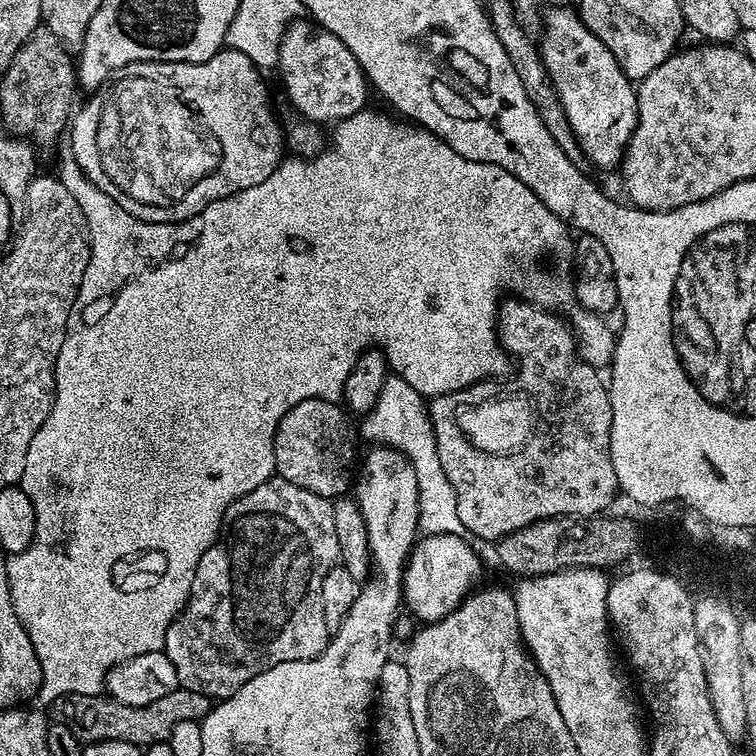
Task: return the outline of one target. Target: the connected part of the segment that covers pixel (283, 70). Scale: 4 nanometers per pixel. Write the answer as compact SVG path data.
M297 18L288 25L280 43L280 80L288 100L301 112L303 119L324 126L327 120L339 122L355 112L365 111L369 85L358 58L334 34L323 30L312 32L307 19Z

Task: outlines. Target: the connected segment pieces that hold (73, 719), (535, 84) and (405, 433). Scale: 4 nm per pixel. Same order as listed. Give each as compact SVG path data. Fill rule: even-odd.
M177 686L170 694L150 702L146 706L126 706L122 702L113 700L107 694L98 696L83 696L72 694L59 701L58 707L62 715L62 722L76 736L85 741L93 740L129 740L137 746L147 746L169 739L168 735L179 726L183 720L203 721L210 711L209 697L197 692L187 692L185 688Z
M494 2L488 6L489 20L492 29L498 36L499 42L502 44L507 58L514 65L518 78L522 81L523 90L527 97L530 98L531 104L534 105L539 117L542 118L542 124L546 126L546 130L550 132L550 136L554 138L558 146L561 146L562 152L566 154L569 163L585 169L587 167L587 156L582 150L573 130L570 129L569 120L566 118L565 111L561 106L557 92L553 89L552 81L545 70L543 57L540 55L539 47L535 41L526 36L521 24L518 22L515 7L510 2Z
M388 374L385 378L378 400L367 415L363 417L364 425L359 425L358 432L368 442L380 446L396 448L414 466L414 474L418 478L418 498L420 499L419 531L424 536L461 536L465 535L462 518L458 518L458 502L454 494L454 486L450 486L450 478L446 478L446 470L442 470L442 462L438 458L436 435L432 429L432 416L428 413L425 397L410 386L401 376Z

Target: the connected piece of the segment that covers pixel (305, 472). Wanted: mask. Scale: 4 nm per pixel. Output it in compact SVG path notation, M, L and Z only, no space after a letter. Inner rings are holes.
M328 398L303 400L278 422L278 430L274 434L274 458L276 459L275 475L279 479L294 482L294 486L302 486L302 490L310 490L310 494L329 498L339 498L353 487L354 472L351 472L351 468L356 460L358 436L354 431L354 424L352 428L351 422L348 421L349 413L339 403L337 404Z

